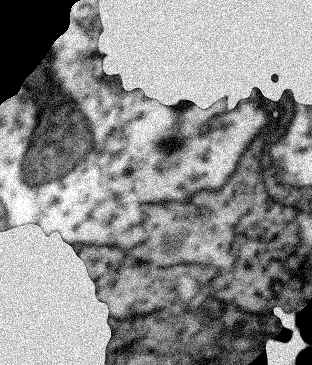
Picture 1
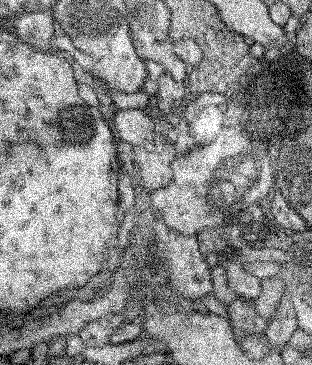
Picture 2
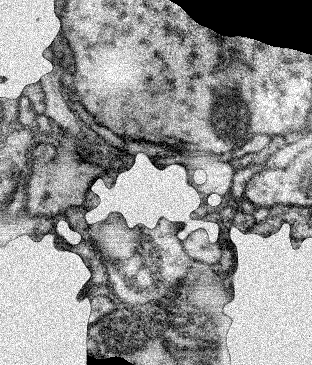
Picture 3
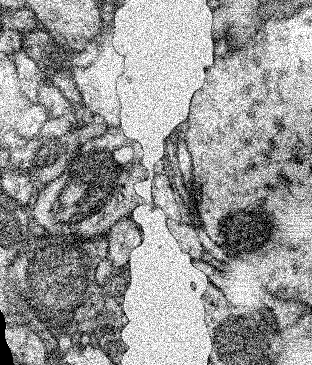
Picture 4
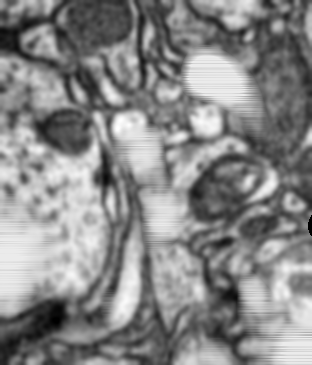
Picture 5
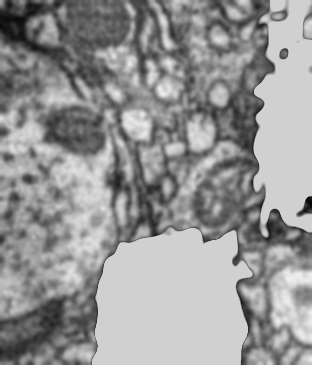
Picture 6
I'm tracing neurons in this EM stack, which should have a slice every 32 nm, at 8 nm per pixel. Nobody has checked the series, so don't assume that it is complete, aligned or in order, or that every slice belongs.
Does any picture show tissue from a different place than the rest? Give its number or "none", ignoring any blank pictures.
1

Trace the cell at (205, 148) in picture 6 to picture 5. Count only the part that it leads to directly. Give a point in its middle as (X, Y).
(212, 128)

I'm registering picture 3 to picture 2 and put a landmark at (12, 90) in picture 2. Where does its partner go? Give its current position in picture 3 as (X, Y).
(273, 62)

